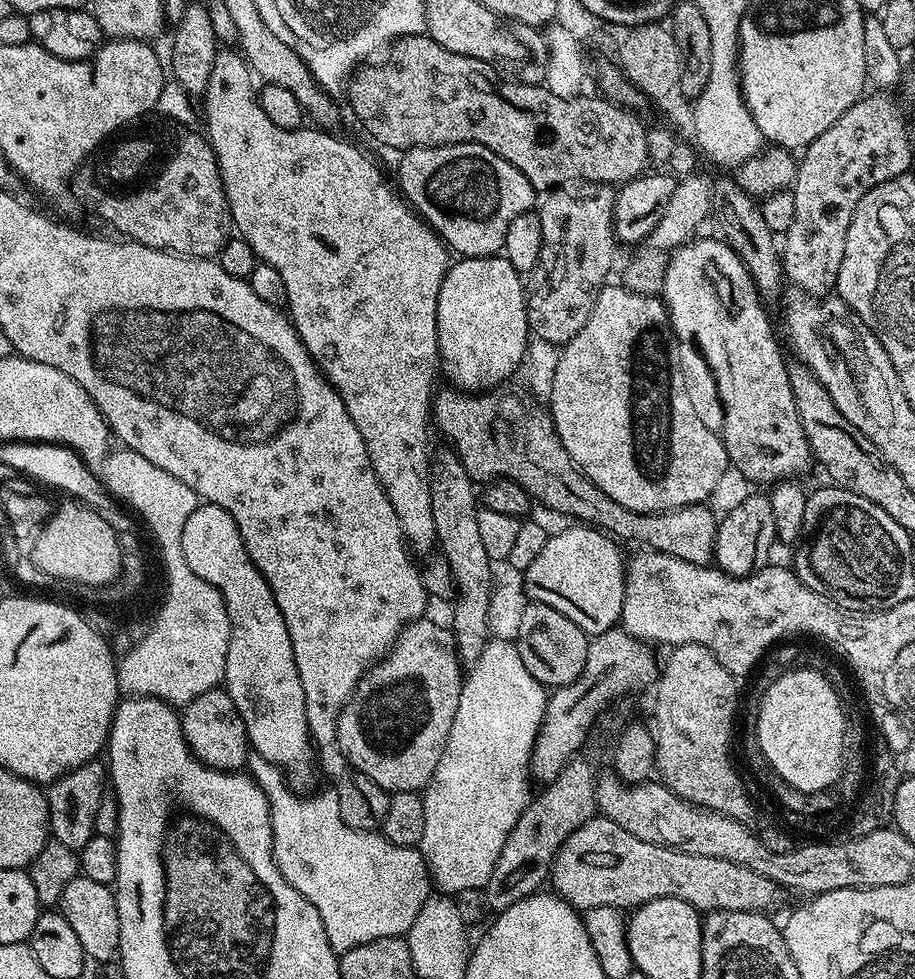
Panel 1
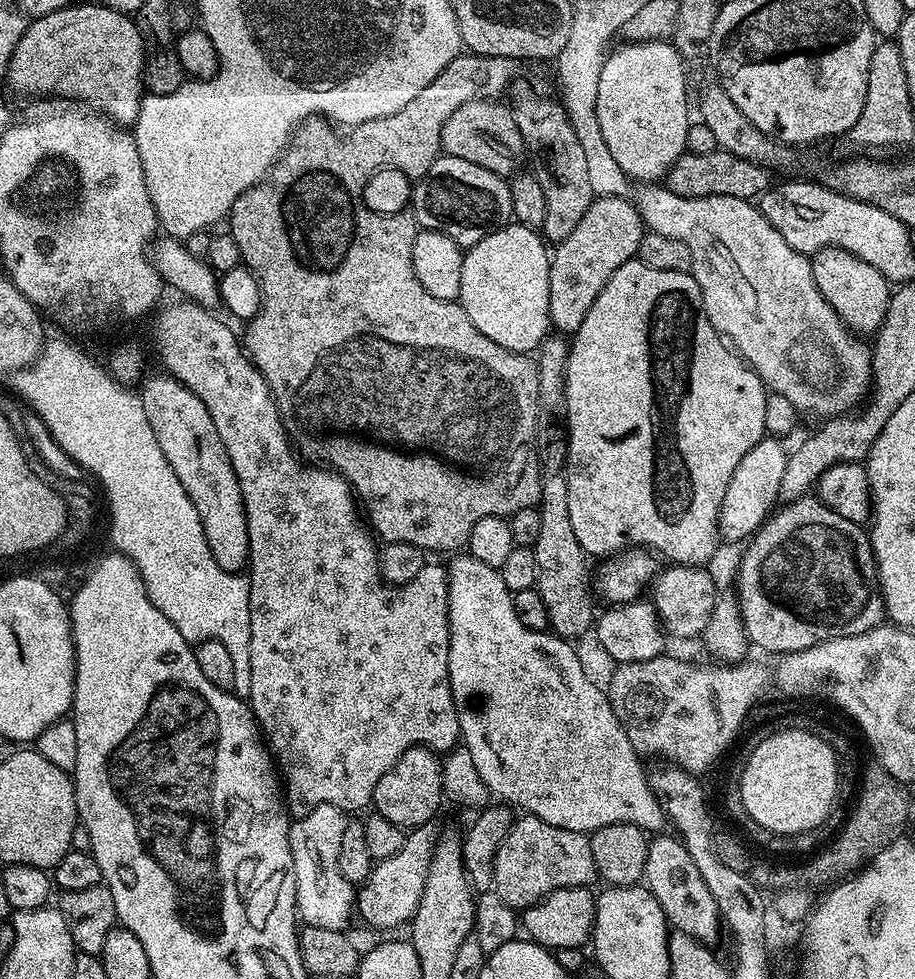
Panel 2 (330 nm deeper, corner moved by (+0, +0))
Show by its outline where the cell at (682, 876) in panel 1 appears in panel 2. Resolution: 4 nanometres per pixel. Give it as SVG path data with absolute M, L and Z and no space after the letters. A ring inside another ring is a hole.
M521 815L506 834L494 858L492 887L511 908L523 910L537 904L554 890L591 885L597 879L590 839L585 833L550 826L542 818Z

